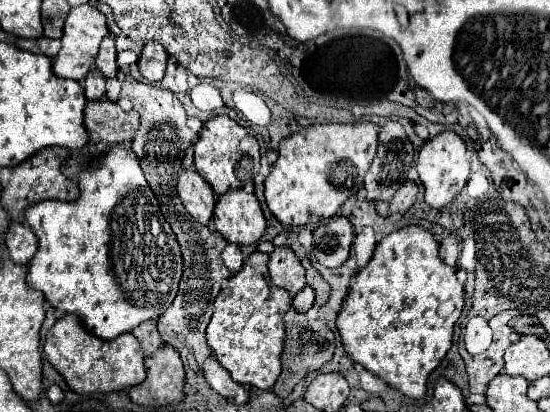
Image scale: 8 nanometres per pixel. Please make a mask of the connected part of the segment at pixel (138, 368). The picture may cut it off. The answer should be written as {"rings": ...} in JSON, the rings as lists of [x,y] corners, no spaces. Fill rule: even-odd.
{"rings":[[[62,316],[48,332],[44,342],[44,354],[50,364],[64,376],[66,384],[76,394],[108,394],[120,392],[144,382],[144,352],[140,342],[132,334],[120,334],[114,340],[102,340],[90,334],[78,316]]]}

